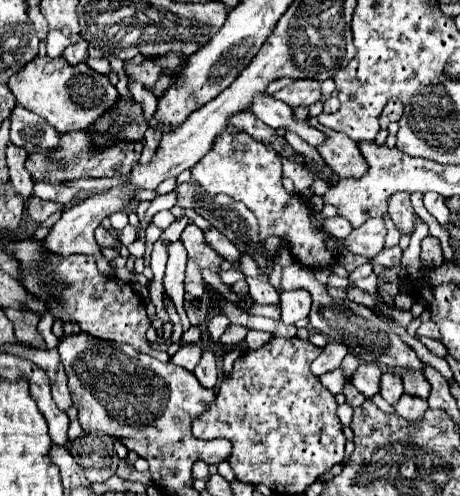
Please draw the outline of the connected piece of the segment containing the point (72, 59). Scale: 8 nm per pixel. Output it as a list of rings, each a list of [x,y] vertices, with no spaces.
[[[82,40],[82,44],[70,44],[64,54],[62,54],[72,66],[80,64],[80,62],[86,62],[88,60],[88,44],[86,40]]]

